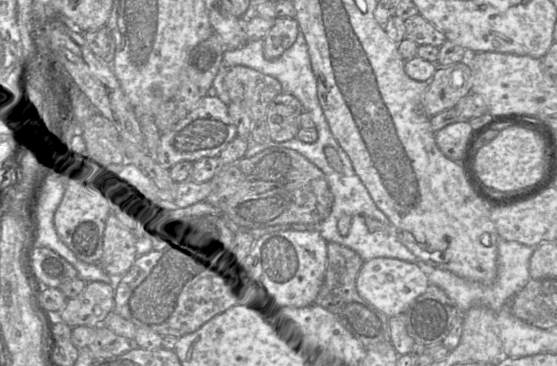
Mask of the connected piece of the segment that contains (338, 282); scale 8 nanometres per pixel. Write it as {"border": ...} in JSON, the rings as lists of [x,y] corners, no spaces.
{"border":[[[327,242],[324,281],[314,300],[315,304],[330,311],[362,346],[389,340],[389,317],[357,292],[356,279],[363,263],[363,259],[354,250],[336,242]]]}

